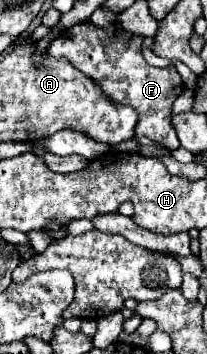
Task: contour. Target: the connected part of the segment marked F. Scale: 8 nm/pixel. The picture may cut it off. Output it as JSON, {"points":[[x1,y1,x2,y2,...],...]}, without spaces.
{"points":[[87,21,63,31,49,45,49,53,55,57,67,57,73,67,91,77,111,101,133,107,139,113,135,127,137,137,149,137,151,141,163,143,169,151,173,151,179,147,179,139,171,123,171,105,181,95,183,81,175,67,151,67,141,55,141,41,141,35,127,33,117,23,109,25,107,29,99,29]]}

